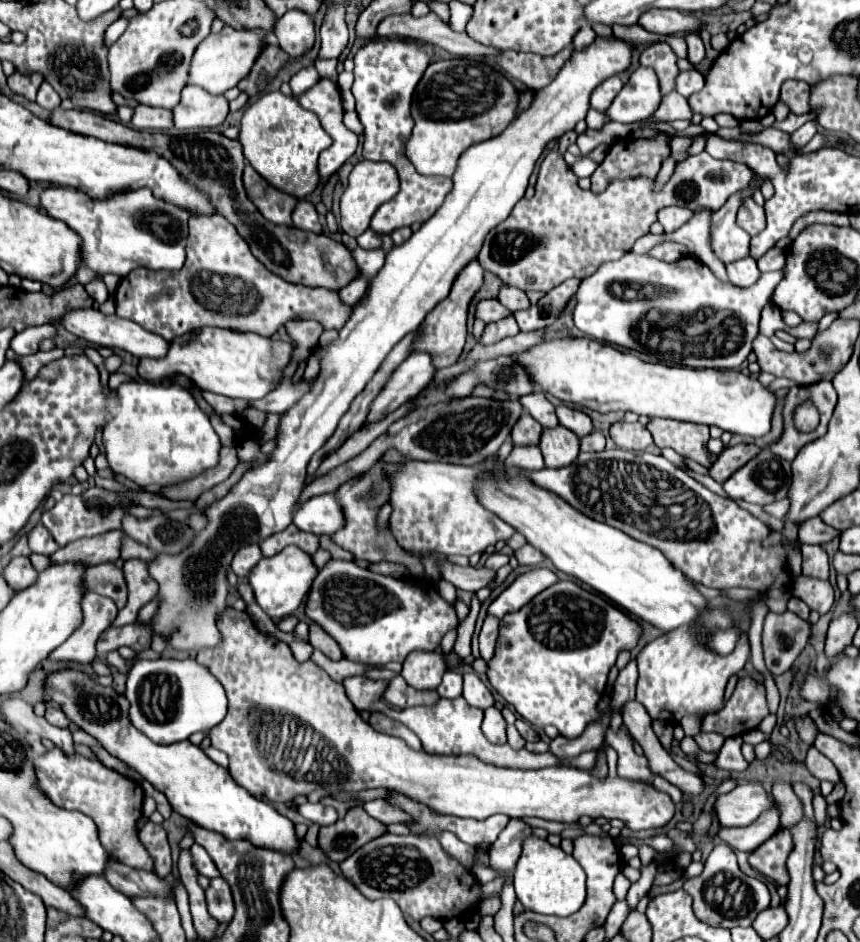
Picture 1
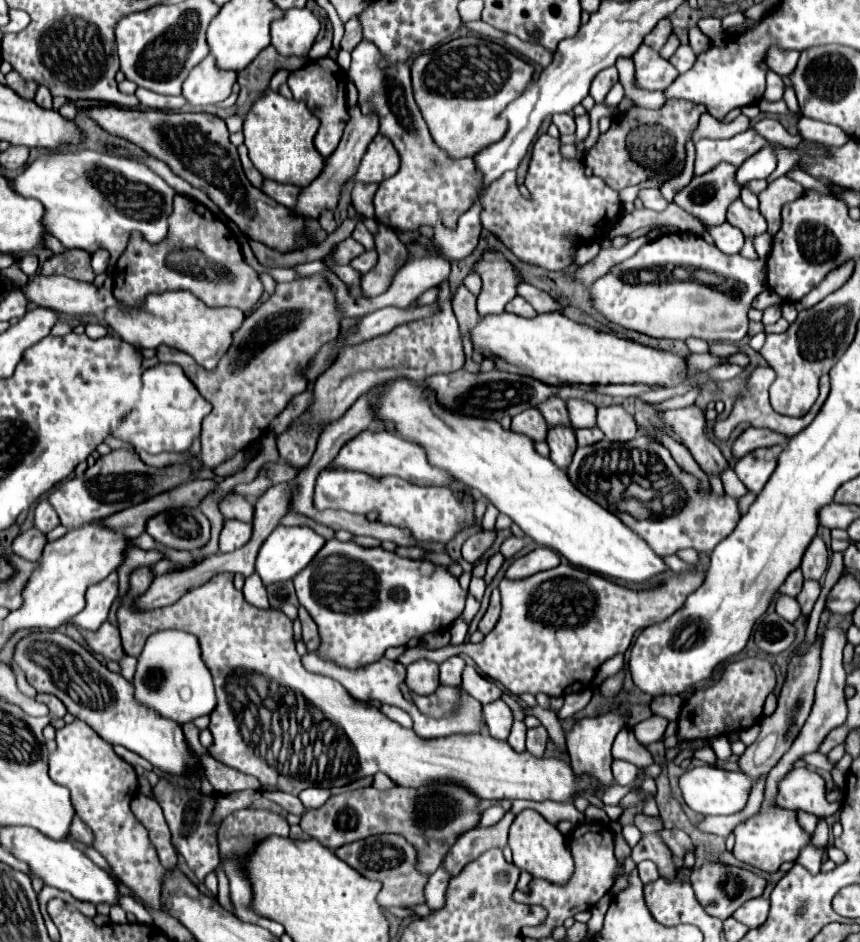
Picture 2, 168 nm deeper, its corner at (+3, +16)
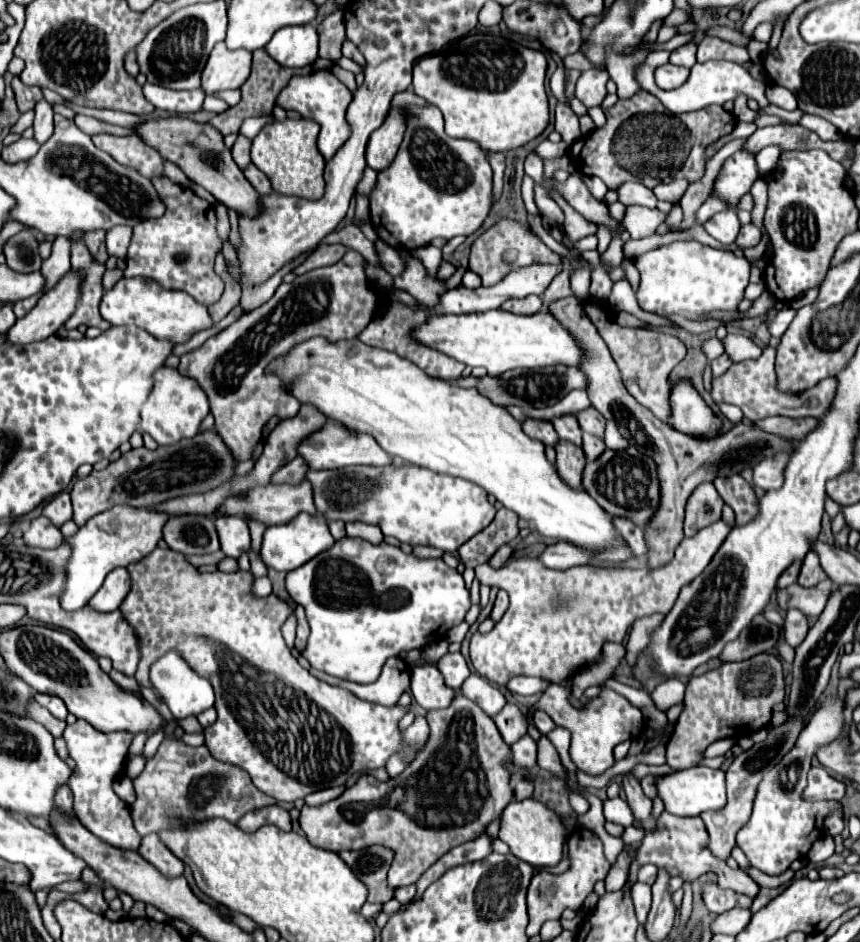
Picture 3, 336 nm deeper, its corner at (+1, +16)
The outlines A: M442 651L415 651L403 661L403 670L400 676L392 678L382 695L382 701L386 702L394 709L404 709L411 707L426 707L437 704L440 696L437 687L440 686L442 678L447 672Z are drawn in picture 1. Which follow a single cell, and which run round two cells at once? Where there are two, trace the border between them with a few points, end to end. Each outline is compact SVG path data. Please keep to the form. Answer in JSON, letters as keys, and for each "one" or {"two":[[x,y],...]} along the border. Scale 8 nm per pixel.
{"A":{"two":[[401,675],[416,690],[436,691]]}}

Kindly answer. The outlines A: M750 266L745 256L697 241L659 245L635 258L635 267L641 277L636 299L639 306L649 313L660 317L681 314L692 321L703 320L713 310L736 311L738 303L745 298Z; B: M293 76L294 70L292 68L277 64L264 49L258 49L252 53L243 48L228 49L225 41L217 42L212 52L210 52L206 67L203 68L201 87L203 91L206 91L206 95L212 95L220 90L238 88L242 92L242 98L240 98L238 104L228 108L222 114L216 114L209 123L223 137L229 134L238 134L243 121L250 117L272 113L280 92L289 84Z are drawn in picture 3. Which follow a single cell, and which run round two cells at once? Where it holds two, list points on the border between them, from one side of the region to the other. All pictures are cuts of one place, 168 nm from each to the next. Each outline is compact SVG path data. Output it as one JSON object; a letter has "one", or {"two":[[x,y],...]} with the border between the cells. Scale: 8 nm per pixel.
{"A":"one","B":{"two":[[253,53],[249,75],[240,88]]}}

